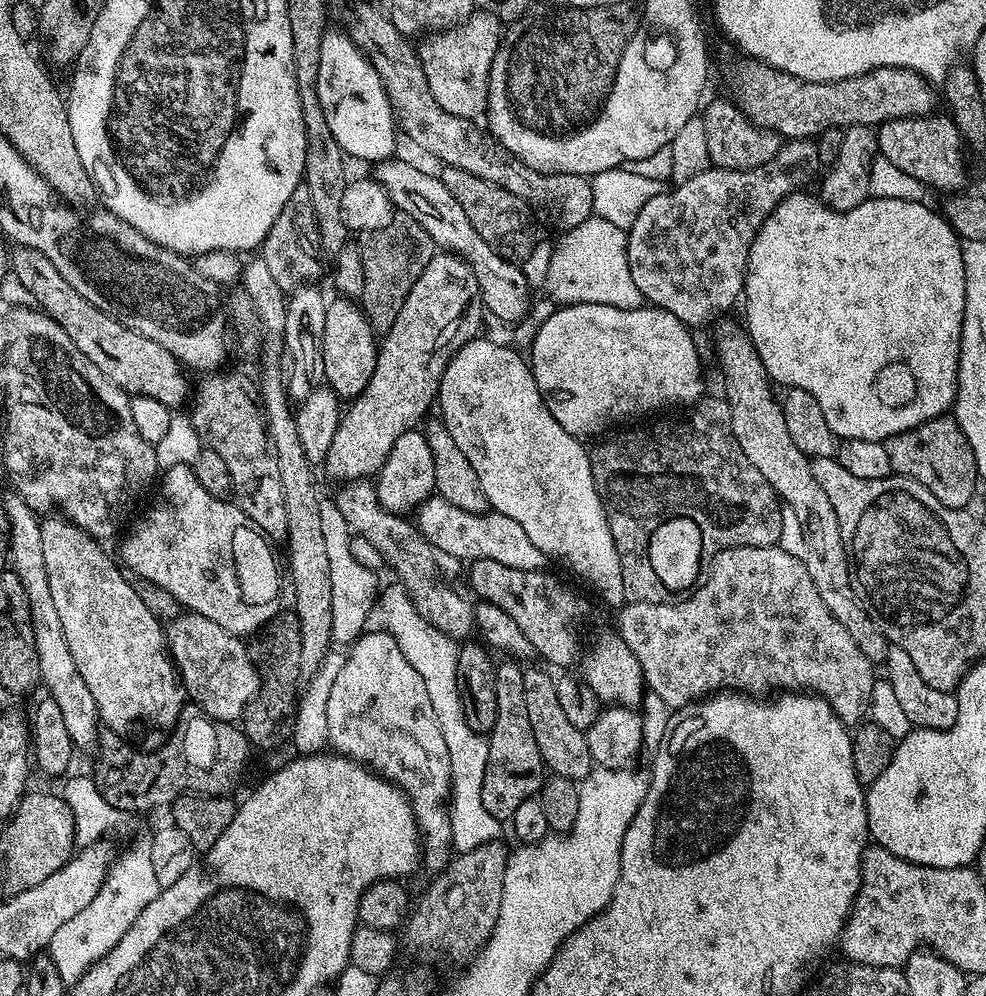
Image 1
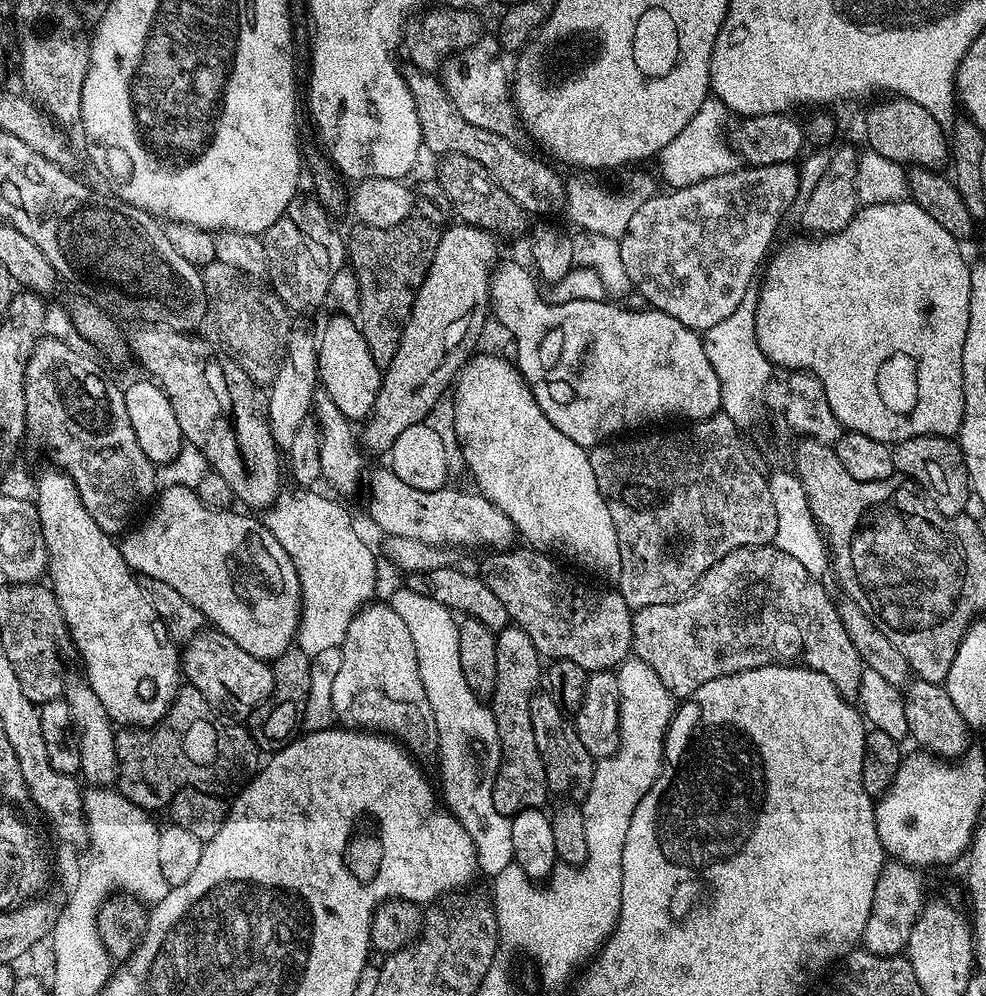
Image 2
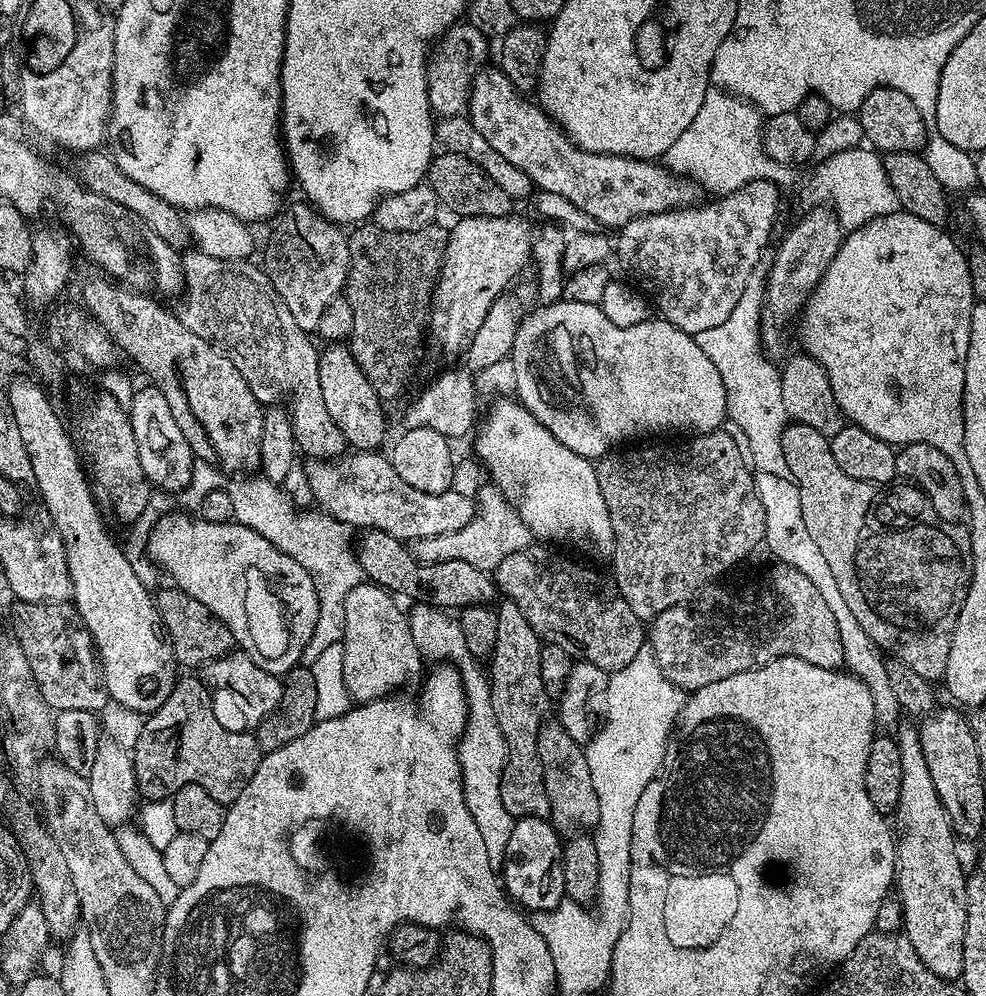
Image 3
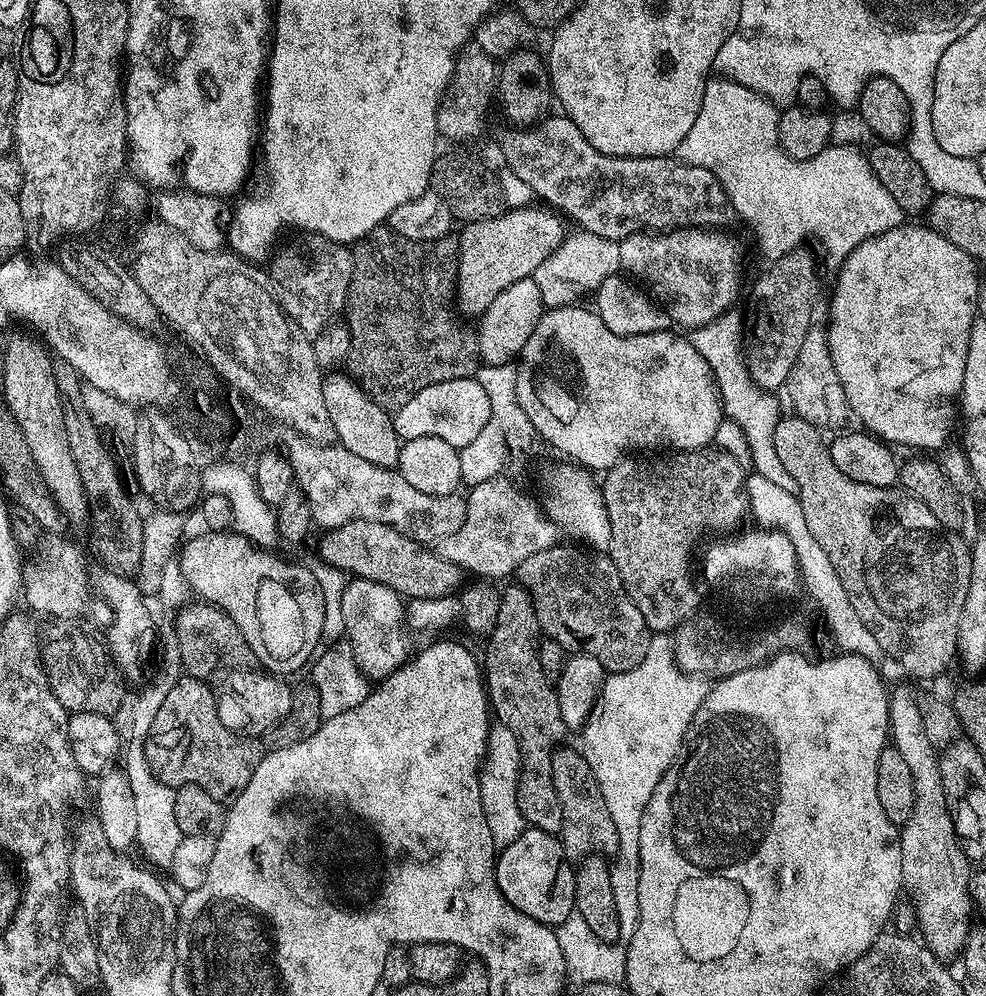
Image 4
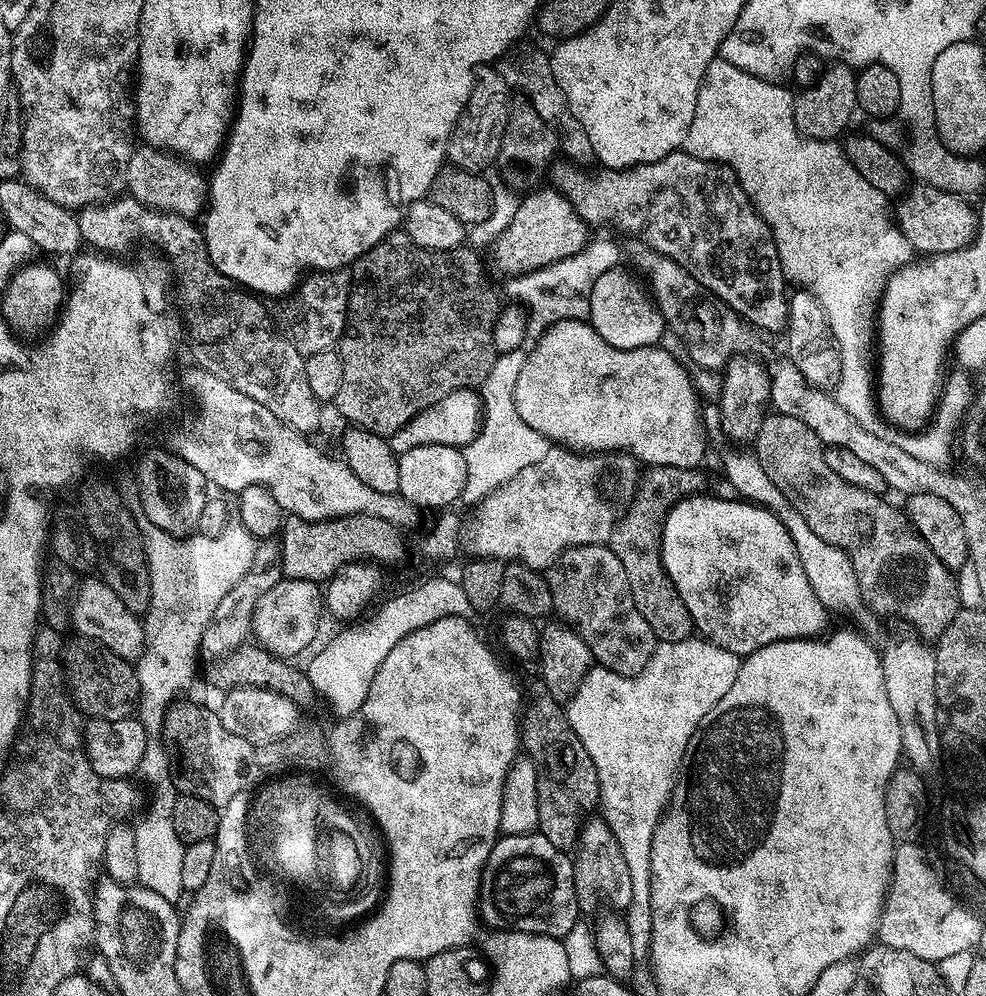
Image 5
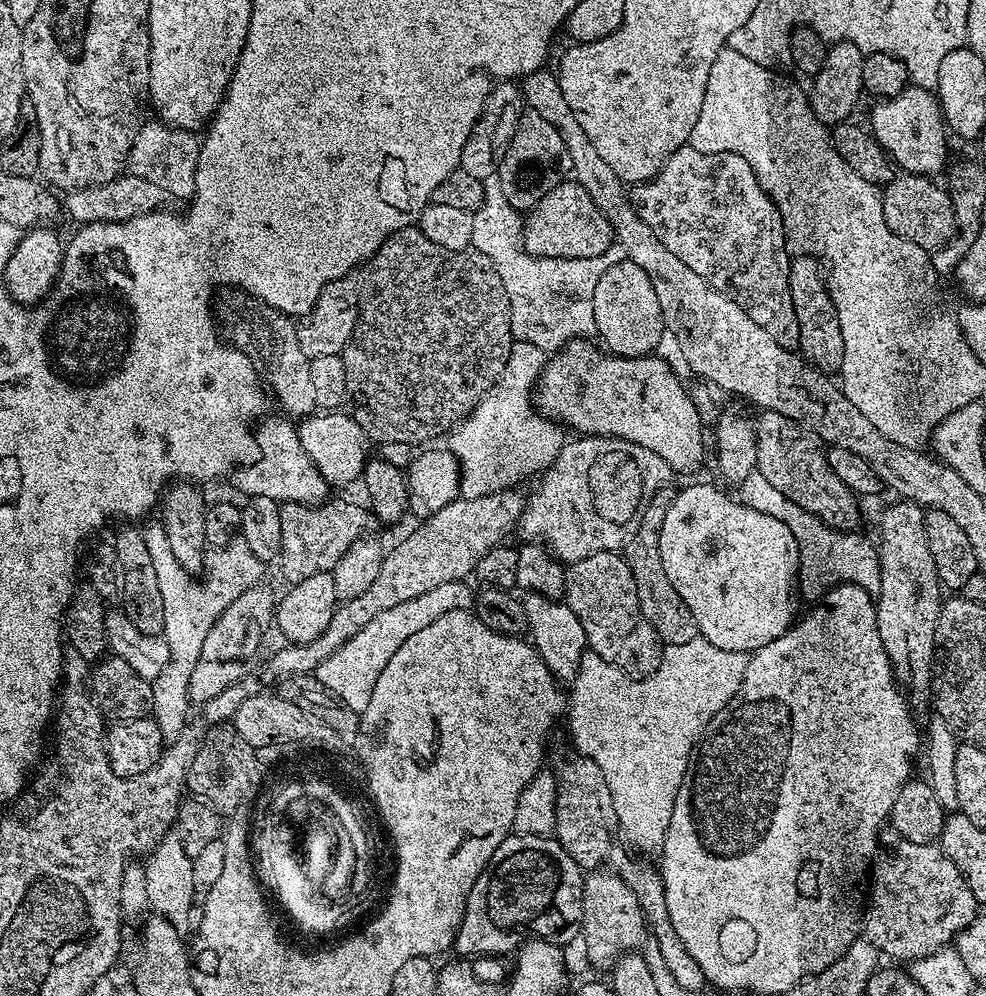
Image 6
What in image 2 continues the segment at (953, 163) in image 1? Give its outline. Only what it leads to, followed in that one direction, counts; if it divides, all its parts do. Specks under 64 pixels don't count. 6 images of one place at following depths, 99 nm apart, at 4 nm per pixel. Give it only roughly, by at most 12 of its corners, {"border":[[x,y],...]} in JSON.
{"border":[[890,98],[864,120],[867,147],[943,169],[946,128],[918,102]]}

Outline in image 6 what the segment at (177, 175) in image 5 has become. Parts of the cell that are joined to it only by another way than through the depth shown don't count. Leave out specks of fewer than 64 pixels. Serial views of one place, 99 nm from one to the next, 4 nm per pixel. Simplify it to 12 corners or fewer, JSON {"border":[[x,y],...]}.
{"border":[[153,118],[126,165],[165,197],[196,188],[200,140]]}

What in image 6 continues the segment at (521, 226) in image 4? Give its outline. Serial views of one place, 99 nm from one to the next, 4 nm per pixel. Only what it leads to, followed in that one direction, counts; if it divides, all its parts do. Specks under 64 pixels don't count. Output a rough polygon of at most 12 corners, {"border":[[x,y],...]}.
{"border":[[575,179],[527,213],[532,256],[594,258],[614,242],[610,222]]}

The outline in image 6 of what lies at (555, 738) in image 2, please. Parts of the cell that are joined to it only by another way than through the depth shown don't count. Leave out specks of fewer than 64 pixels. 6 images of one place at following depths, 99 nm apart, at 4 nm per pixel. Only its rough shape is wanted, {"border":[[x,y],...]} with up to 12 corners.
{"border":[[619,871],[584,877],[580,931],[593,969],[646,939],[638,894]]}

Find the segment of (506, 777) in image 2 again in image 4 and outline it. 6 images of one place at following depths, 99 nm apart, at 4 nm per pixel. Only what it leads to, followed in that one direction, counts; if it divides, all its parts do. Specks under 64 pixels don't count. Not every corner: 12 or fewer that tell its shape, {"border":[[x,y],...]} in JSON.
{"border":[[519,582],[500,588],[484,683],[518,738],[524,823],[564,819],[552,757],[570,731]]}

